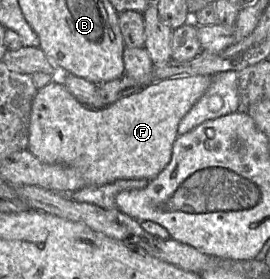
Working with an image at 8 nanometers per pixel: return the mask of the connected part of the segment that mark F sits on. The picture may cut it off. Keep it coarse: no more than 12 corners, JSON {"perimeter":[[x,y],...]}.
{"perimeter":[[208,75],[101,109],[60,79],[32,101],[27,148],[86,186],[151,180]]}

